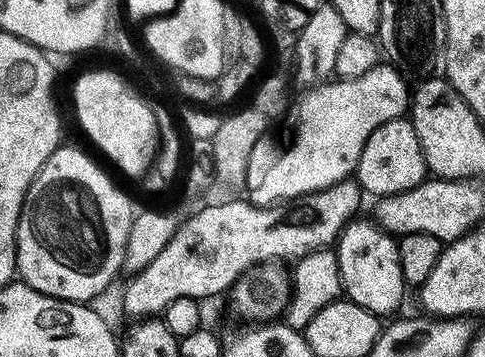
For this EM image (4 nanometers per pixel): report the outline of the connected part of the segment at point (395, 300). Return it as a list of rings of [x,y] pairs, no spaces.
[[[352,220],[339,234],[337,253],[342,293],[361,308],[380,316],[391,314],[403,302],[405,283],[399,259],[399,244],[378,222]]]

